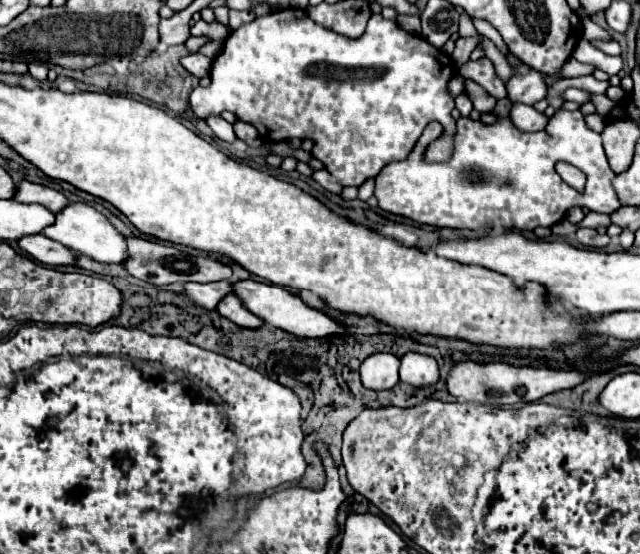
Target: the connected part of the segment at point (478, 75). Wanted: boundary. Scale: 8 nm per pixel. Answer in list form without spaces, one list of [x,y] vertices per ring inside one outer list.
[[[480,58],[476,62],[466,62],[460,66],[460,76],[478,82],[486,88],[494,98],[506,98],[506,82],[496,74],[492,62],[488,58]]]

